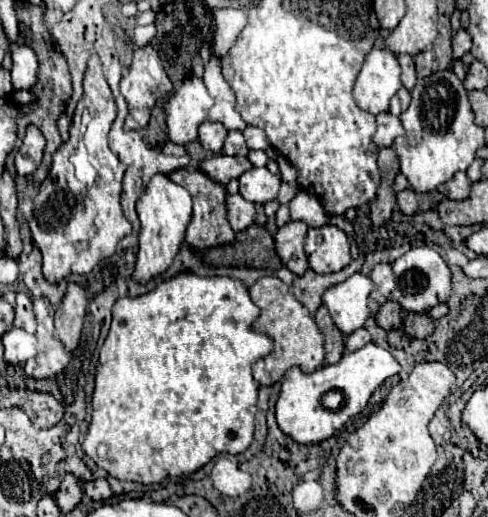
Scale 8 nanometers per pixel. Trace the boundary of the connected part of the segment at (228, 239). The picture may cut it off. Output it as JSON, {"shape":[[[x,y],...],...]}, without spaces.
{"shape":[[[175,170],[173,174],[169,174],[169,178],[173,182],[177,182],[179,186],[185,186],[185,190],[189,190],[189,194],[193,196],[193,218],[187,226],[187,236],[185,242],[193,248],[193,250],[207,250],[213,246],[227,246],[235,240],[235,232],[231,230],[229,222],[227,222],[227,214],[225,214],[225,188],[217,182],[213,182],[209,176],[205,176],[199,170]]]}

